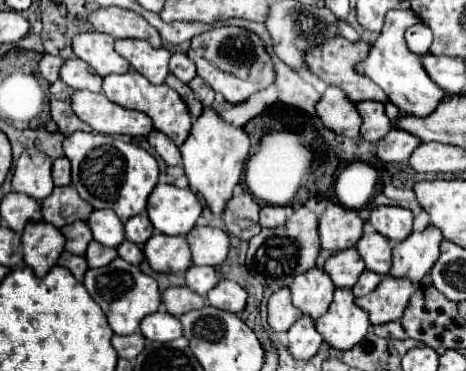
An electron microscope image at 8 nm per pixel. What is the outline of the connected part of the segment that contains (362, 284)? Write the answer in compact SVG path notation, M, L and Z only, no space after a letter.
M366 270L366 272L364 272L360 278L358 278L356 286L352 288L354 296L362 296L362 294L368 294L368 292L372 292L372 290L378 286L378 282L380 282L382 278L384 278L384 276L380 276L380 274L374 274L374 272Z

